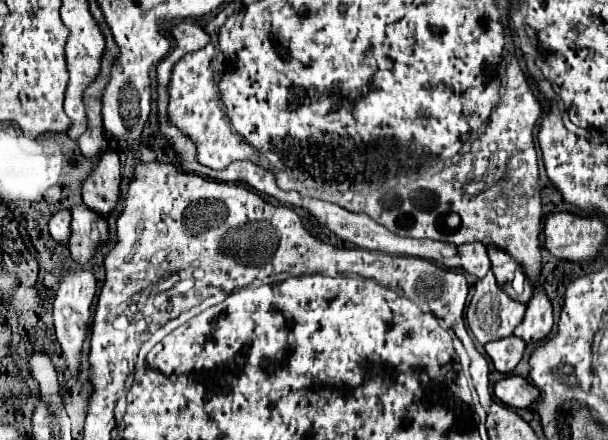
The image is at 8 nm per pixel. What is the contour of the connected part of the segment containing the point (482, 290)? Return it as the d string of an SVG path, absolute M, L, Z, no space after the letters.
M490 269L484 279L478 279L476 281L474 297L472 297L472 301L468 305L468 311L466 311L466 321L468 321L468 327L472 329L474 337L478 339L478 343L480 345L486 345L488 341L494 341L494 339L502 339L502 337L512 335L514 327L522 321L524 311L526 311L526 305L522 305L520 301L512 299L504 291L500 291L500 287L496 283L496 277L492 275L492 269Z

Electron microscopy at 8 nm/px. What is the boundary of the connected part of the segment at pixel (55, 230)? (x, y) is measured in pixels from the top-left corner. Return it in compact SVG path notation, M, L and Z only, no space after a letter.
M60 209L56 213L50 215L50 221L48 221L48 227L50 227L50 235L58 241L58 243L68 243L68 237L70 237L70 211L68 209Z

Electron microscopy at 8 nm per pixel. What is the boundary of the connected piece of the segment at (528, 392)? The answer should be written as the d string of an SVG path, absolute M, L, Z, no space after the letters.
M510 375L510 377L504 377L500 379L496 385L494 385L494 395L510 405L510 407L528 407L530 403L534 403L540 395L540 391L530 383L526 381L524 377L518 377L518 375Z

